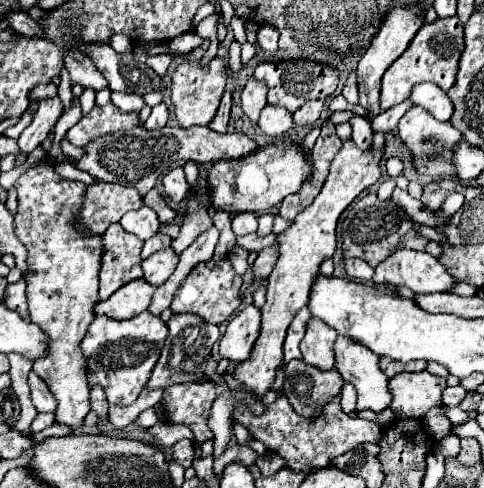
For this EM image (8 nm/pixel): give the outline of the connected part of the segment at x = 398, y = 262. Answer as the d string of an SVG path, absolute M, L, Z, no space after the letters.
M403 248L375 268L373 284L383 284L383 282L389 282L395 286L407 286L413 292L451 292L451 288L455 286L455 280L437 258L433 258L427 252L403 250Z

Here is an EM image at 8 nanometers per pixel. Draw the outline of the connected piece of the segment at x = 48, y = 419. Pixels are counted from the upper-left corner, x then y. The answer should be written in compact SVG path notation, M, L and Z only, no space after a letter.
M47 412L47 414L37 414L35 416L35 420L33 420L33 424L31 424L31 430L33 432L41 432L41 430L45 430L45 428L49 428L51 424L53 424L53 420L55 420L55 414L53 412Z

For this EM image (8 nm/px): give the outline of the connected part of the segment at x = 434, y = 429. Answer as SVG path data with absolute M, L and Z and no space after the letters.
M437 406L427 414L427 430L433 434L435 440L445 438L451 432L451 422L441 414L441 410L445 410L447 406Z

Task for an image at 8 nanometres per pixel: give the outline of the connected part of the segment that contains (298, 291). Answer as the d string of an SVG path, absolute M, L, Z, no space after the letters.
M345 140L343 148L337 152L337 156L331 162L329 176L325 180L323 190L319 196L313 200L309 208L305 208L295 222L279 236L269 234L269 236L257 236L257 234L247 234L239 236L237 244L245 250L263 250L271 246L275 240L279 240L279 260L267 280L267 302L261 310L261 336L257 338L251 358L243 364L235 366L235 378L243 382L247 388L257 390L257 394L265 394L271 384L275 382L275 372L283 364L283 340L285 332L299 312L309 302L309 292L313 286L313 276L319 274L319 266L323 260L331 258L337 248L337 220L341 212L371 184L375 184L381 178L381 162L383 162L385 150L377 150L371 146L369 150L361 150L353 140Z

